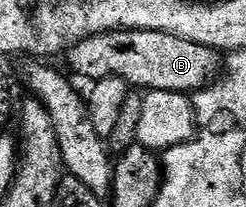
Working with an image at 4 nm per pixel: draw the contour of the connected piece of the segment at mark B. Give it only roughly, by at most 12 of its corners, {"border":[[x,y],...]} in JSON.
{"border":[[163,31],[96,33],[68,50],[90,82],[193,95],[218,50]]}

